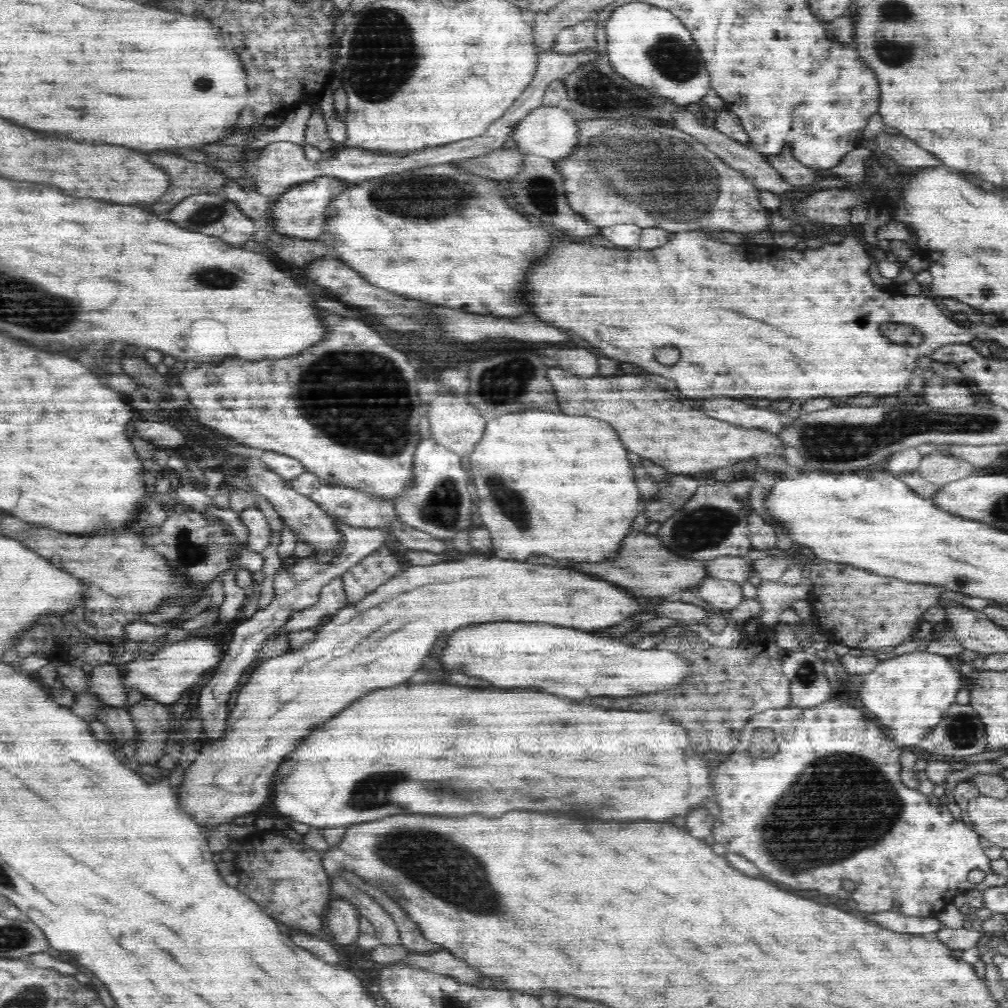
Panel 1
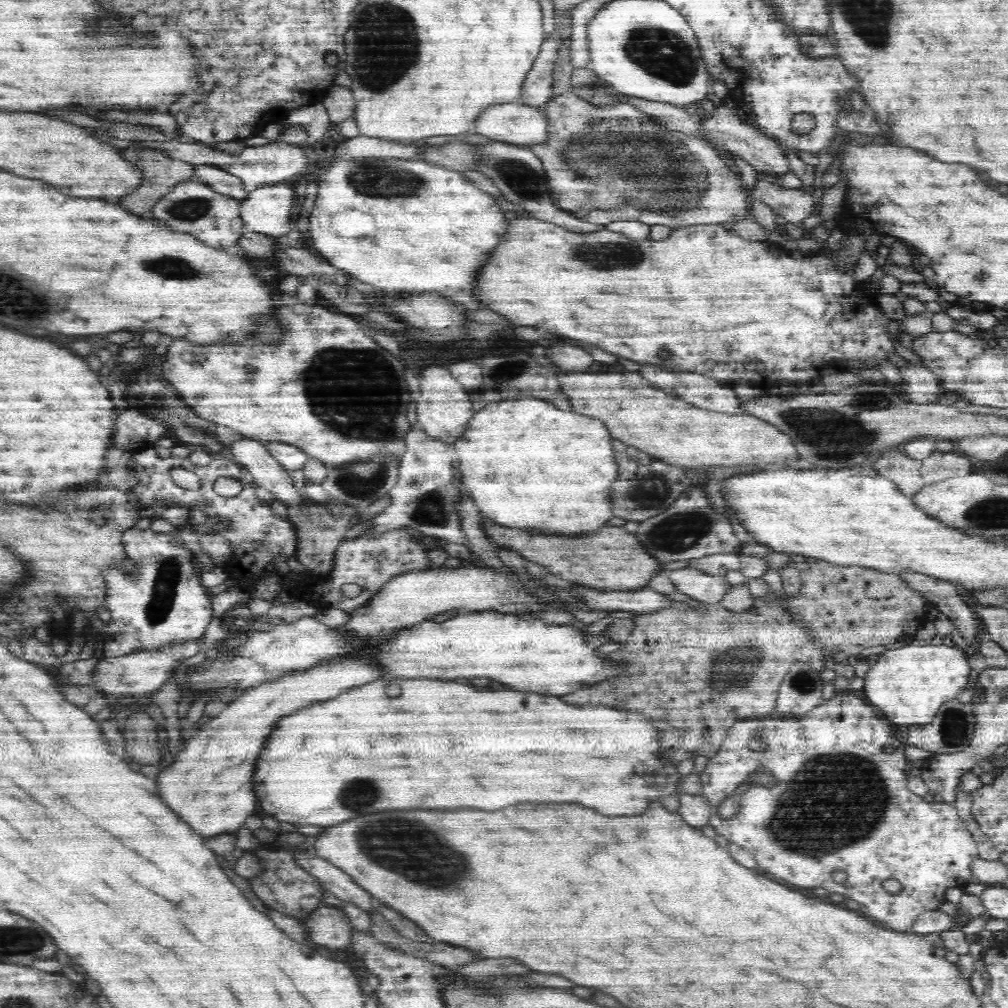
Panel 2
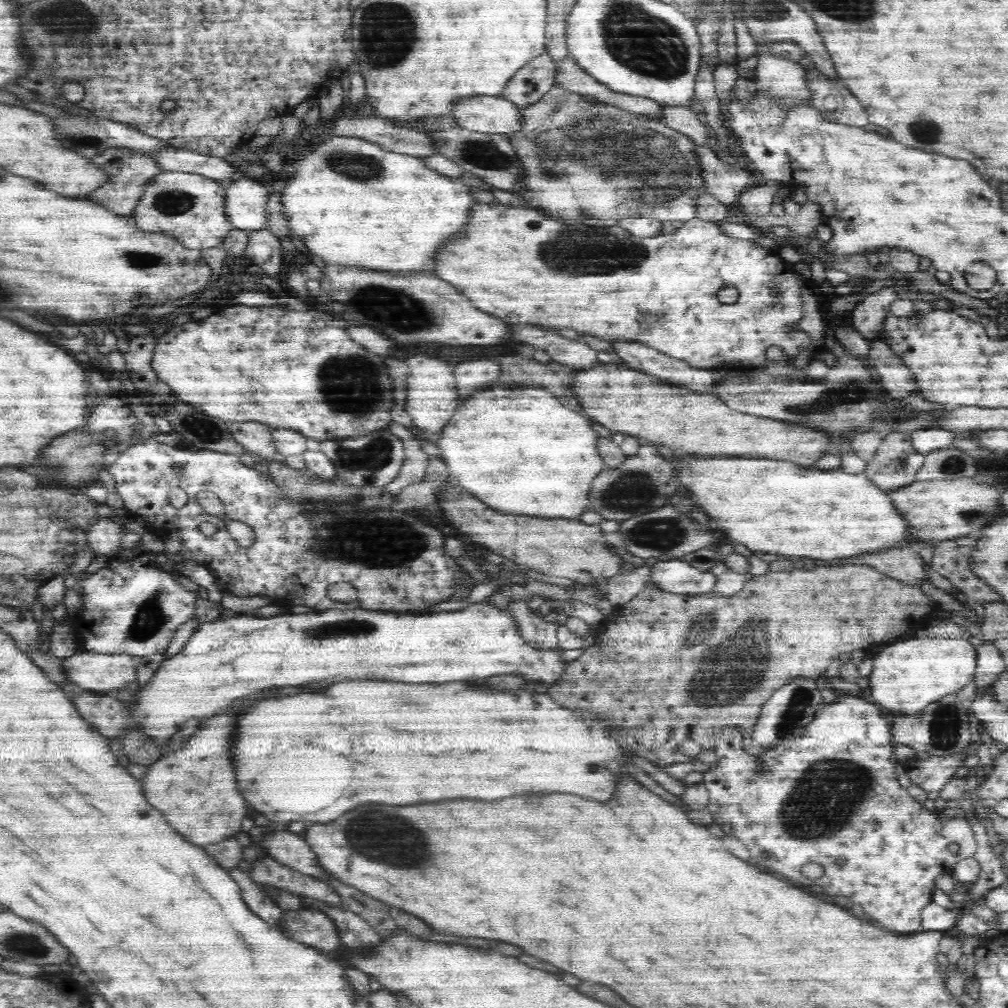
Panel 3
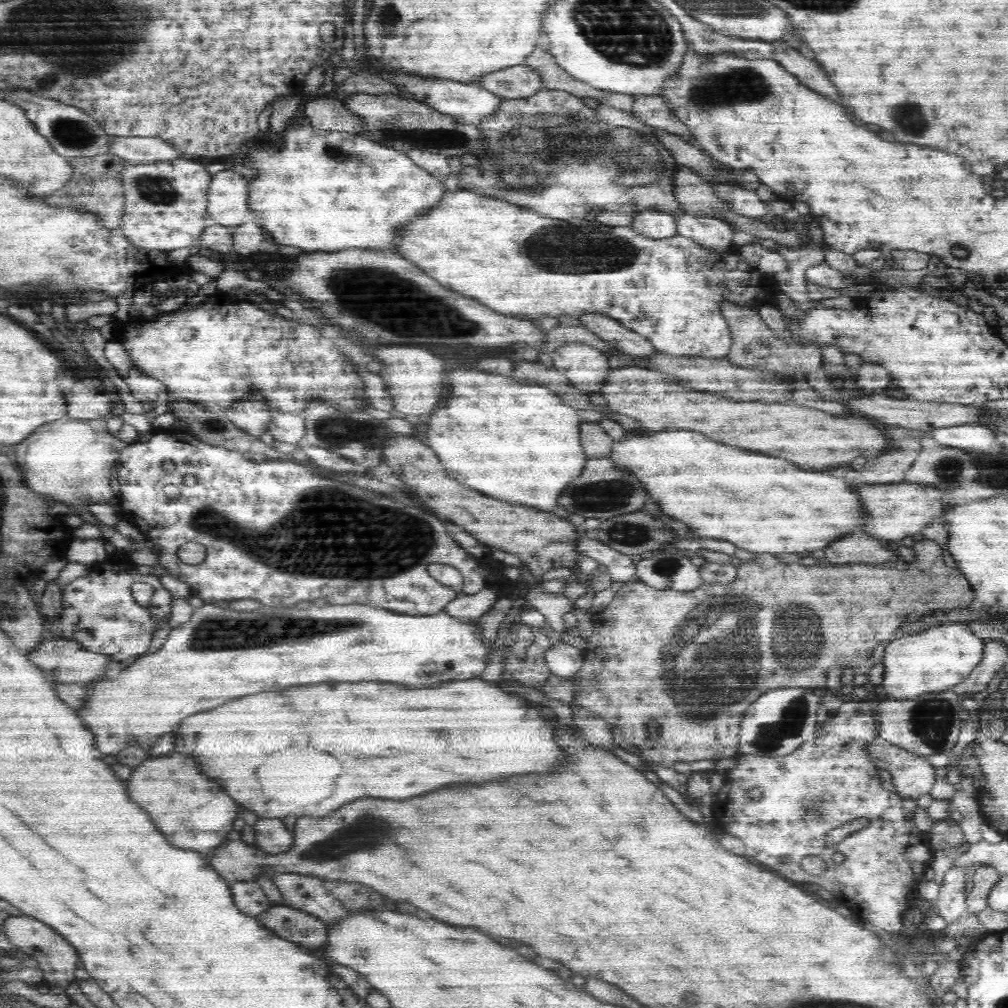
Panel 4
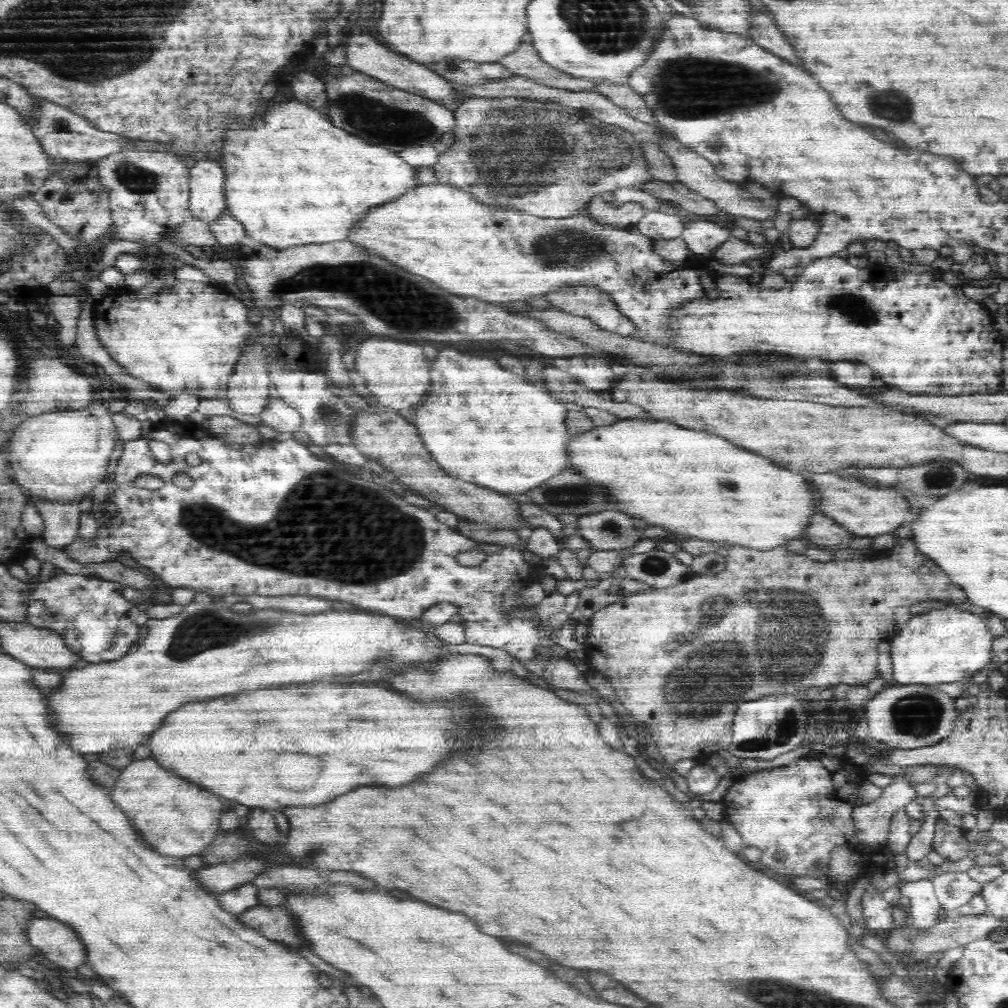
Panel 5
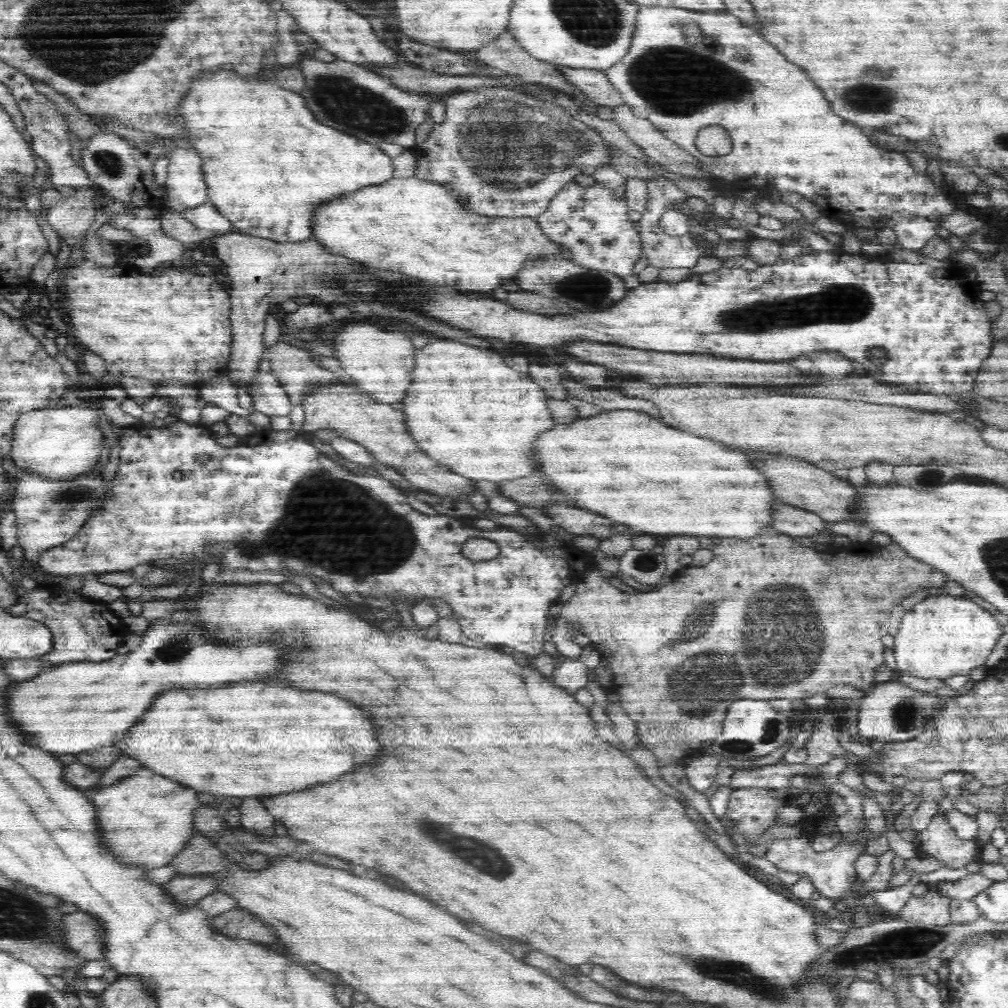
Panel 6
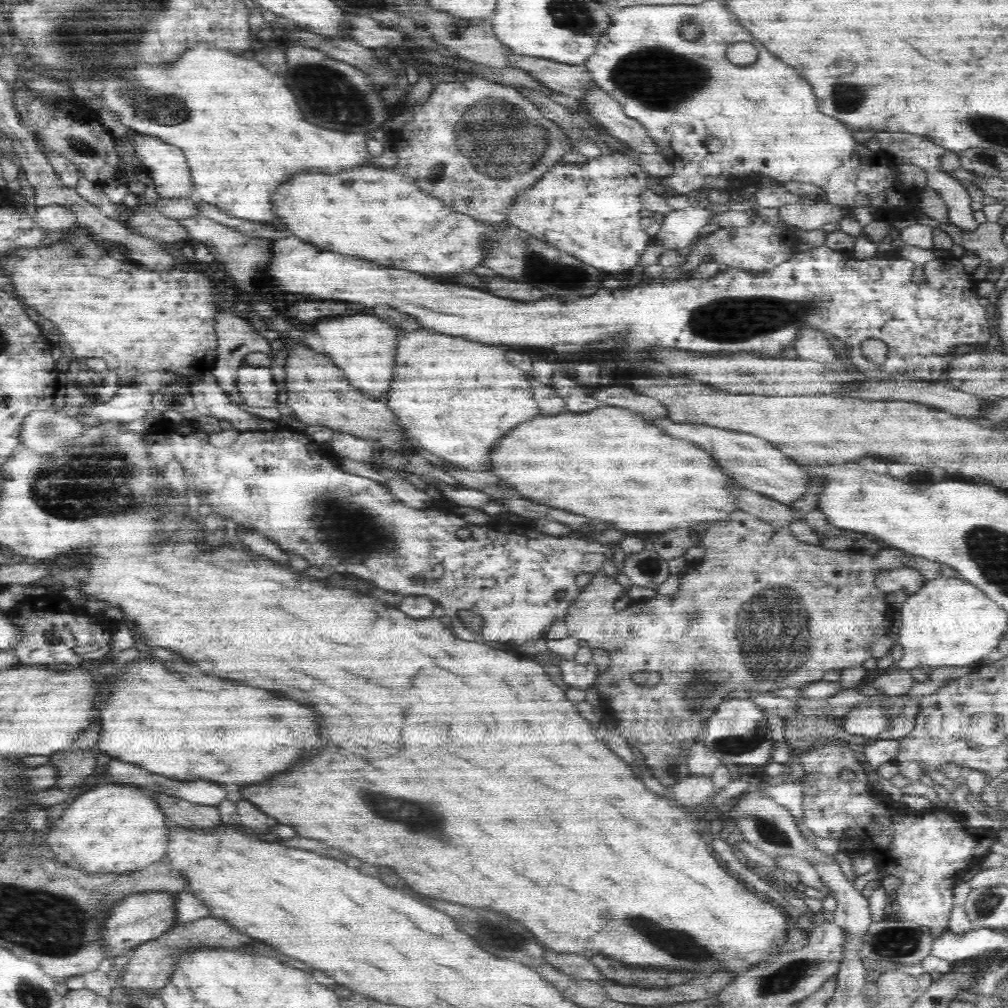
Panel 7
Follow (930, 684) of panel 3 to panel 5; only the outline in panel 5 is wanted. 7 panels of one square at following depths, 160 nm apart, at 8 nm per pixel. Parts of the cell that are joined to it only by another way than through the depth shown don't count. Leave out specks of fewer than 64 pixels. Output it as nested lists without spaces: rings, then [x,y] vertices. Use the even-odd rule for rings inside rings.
[[[954,606],[945,608],[927,609],[925,612],[912,615],[896,628],[890,637],[891,657],[893,660],[893,678],[900,684],[937,684],[940,682],[959,682],[974,675],[975,672],[984,670],[993,657],[994,634],[986,624],[986,618],[961,610]]]

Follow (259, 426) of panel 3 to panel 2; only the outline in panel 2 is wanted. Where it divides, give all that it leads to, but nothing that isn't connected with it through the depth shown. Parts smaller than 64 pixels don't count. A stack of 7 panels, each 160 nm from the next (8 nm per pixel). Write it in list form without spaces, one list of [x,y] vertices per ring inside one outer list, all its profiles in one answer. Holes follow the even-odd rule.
[[[243,436],[232,442],[232,454],[237,462],[251,472],[254,483],[274,494],[277,500],[294,504],[298,493],[279,460],[268,451],[267,442],[256,436]]]

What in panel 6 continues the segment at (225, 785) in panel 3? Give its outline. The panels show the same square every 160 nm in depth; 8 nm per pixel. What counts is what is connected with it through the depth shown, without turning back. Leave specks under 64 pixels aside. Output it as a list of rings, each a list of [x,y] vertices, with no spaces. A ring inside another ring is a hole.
[[[142,770],[114,786],[105,786],[90,798],[96,810],[100,846],[124,866],[146,866],[142,872],[168,864],[192,838],[190,814],[198,806],[196,794],[164,776]]]

